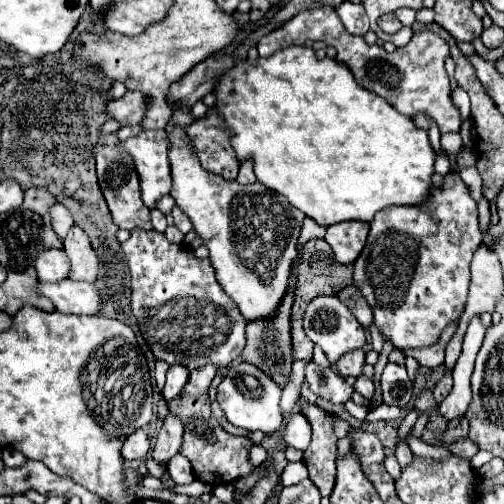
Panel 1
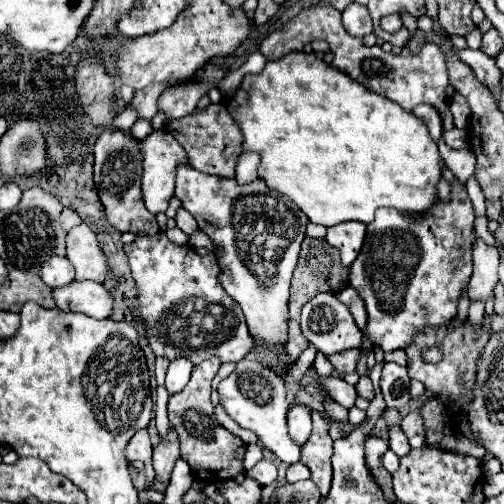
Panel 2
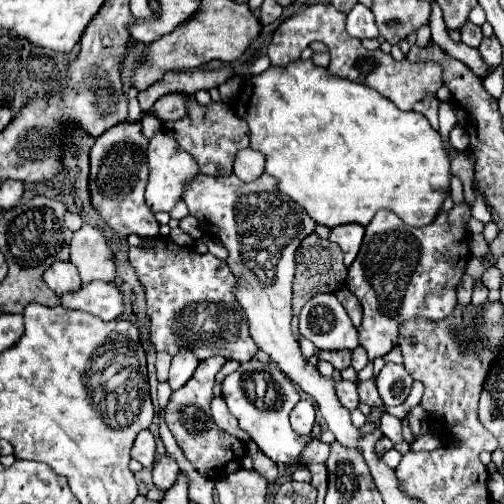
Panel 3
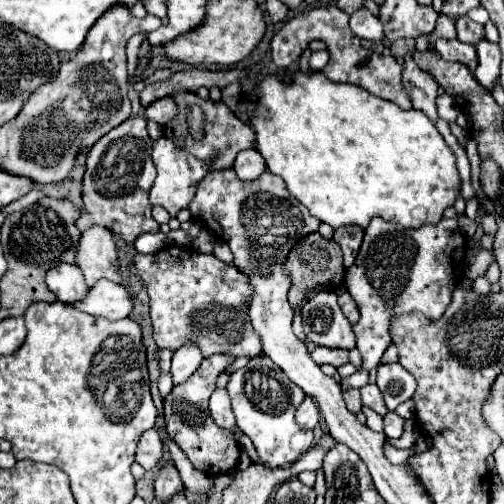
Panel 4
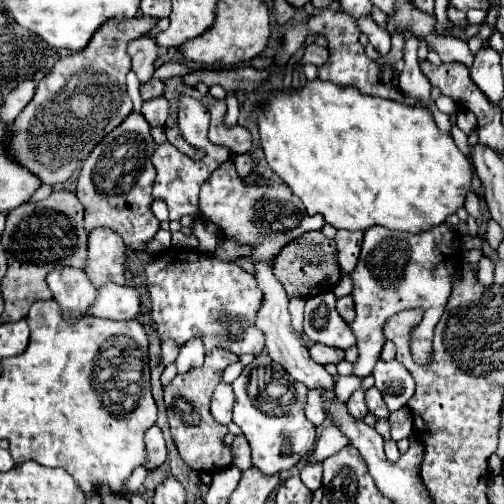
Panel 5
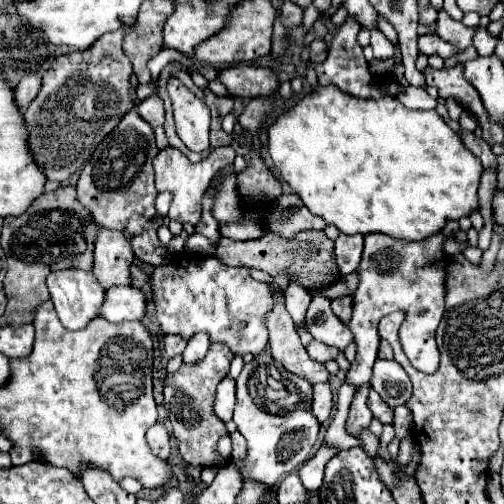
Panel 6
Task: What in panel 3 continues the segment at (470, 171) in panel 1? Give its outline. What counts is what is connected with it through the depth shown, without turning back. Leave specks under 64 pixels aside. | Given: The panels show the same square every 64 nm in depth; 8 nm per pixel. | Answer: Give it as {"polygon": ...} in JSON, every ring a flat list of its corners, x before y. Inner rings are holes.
{"polygon":[[474,190,474,204,472,204,472,216,476,218,476,220,480,220,480,222,490,222,492,220,492,216,490,216,490,212,488,212,488,208,486,208,486,204,484,204,484,198]]}

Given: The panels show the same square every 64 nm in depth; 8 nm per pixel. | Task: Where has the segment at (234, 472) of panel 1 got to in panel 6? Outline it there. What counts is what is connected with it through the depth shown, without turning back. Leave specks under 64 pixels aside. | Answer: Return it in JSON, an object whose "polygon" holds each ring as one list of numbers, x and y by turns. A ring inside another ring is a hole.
{"polygon":[[212,344,206,358,200,364,182,366,178,372,170,374,166,378,164,386,164,404,168,410,168,418,172,422,172,434,178,442,178,450,182,458,190,466,206,468,222,462,222,456,216,452,216,442,228,434,224,422,220,422,212,410,214,404,214,392,222,378,228,374,228,366,232,362,234,354,224,344]]}

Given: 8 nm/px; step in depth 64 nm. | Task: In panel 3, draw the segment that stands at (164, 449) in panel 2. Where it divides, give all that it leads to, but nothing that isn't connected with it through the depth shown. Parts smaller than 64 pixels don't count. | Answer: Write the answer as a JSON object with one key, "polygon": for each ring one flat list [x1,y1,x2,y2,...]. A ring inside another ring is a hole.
{"polygon":[[164,454,164,456,158,456,154,468,152,468,152,474,154,474,154,484,160,488,160,490,166,490,174,484,176,476,178,476,178,462,170,456,170,454]]}

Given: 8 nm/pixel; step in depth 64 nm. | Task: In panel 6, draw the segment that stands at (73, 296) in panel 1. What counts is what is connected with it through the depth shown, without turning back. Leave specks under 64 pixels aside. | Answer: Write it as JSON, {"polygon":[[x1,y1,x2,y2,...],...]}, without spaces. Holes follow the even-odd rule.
{"polygon":[[112,286,106,290,100,316,108,322,140,320,146,314,144,294,134,286]]}

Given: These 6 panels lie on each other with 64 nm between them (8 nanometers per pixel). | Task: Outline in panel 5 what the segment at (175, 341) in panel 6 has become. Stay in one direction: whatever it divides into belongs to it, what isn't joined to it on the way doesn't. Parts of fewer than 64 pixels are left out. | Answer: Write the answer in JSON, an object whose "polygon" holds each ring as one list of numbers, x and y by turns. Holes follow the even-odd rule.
{"polygon":[[164,342,162,344,162,362,164,362,164,366,168,366,168,364,172,364,174,360,176,360,176,352,180,350,180,346,176,346,176,342]]}

